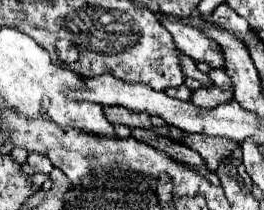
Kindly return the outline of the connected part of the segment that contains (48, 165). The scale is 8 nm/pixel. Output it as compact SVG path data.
M30 154L28 164L34 168L34 172L50 174L50 170L52 170L52 162L50 162L50 158L46 158L46 154Z

